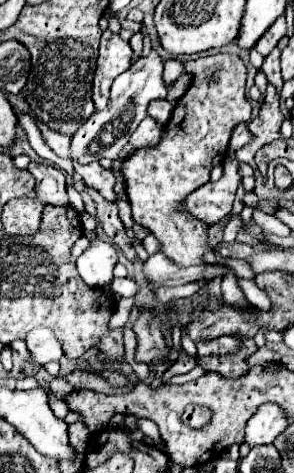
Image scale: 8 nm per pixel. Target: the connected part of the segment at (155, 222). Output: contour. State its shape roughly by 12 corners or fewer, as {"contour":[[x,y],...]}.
{"contour":[[246,63],[182,65],[192,83],[160,143],[120,171],[132,219],[174,265],[210,265],[184,209],[250,121]]}

